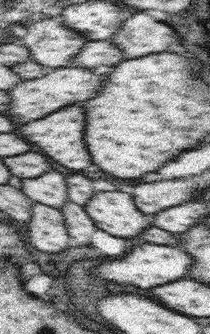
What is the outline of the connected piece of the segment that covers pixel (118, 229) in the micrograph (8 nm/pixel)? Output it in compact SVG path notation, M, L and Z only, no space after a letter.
M119 190L95 192L83 207L97 229L100 228L100 230L104 230L104 232L108 232L110 236L116 236L116 238L129 239L138 236L140 232L151 226L150 222L146 220L146 216L154 216L154 214L142 214L134 204L133 195Z

